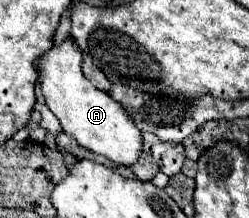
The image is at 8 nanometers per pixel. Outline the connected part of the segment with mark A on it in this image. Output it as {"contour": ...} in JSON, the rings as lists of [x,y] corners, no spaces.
{"contour":[[[68,39],[62,45],[54,45],[46,55],[38,59],[38,71],[42,79],[42,93],[46,97],[46,105],[60,121],[62,129],[78,141],[88,151],[98,155],[106,155],[116,165],[132,167],[144,149],[142,131],[134,125],[134,119],[124,111],[124,107],[114,101],[108,93],[96,89],[84,75],[80,67],[82,55],[78,55],[78,47]]]}

